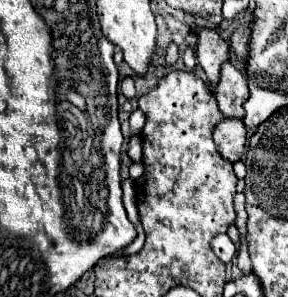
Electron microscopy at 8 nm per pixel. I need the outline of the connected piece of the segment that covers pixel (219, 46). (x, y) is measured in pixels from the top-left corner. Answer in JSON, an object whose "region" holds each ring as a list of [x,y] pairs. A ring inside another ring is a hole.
{"region":[[[202,28],[202,30],[196,30],[196,34],[198,34],[198,46],[196,46],[198,62],[204,68],[212,88],[216,88],[220,78],[220,68],[224,62],[230,60],[230,46],[216,30]]]}

